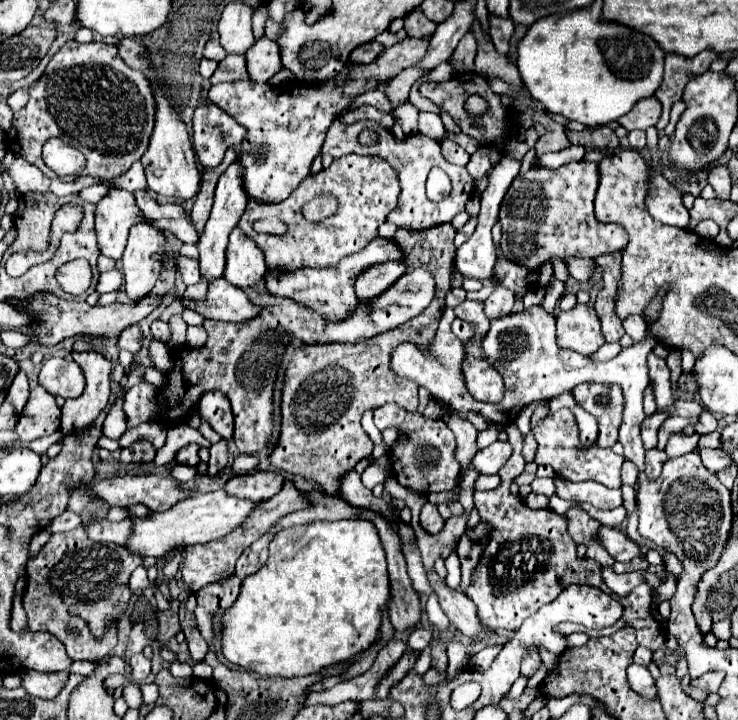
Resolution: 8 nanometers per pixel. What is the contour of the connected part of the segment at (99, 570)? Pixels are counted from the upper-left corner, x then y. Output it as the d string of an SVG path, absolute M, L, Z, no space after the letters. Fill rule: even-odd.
M82 526L62 532L62 534L52 534L50 542L40 550L38 558L32 558L26 566L26 580L28 588L22 598L24 610L28 614L28 628L30 630L44 630L56 636L64 646L66 652L72 660L100 660L108 656L114 646L116 646L116 634L118 628L110 626L106 636L102 640L94 640L92 634L88 632L86 622L72 616L68 612L68 606L74 602L86 602L92 600L94 596L104 596L108 590L112 590L118 584L128 584L128 578L134 568L142 564L140 556L130 554L122 546L116 544L96 544L86 536L86 530ZM68 628L76 628L78 634L76 638L68 632Z

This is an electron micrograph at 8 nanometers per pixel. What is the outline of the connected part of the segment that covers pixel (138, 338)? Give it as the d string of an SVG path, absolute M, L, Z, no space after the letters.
M128 326L122 334L120 334L120 340L118 340L118 348L120 350L130 350L132 354L136 354L140 348L142 348L142 330L140 326Z

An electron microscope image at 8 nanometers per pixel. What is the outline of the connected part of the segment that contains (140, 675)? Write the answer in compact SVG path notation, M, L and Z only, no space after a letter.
M132 654L132 658L130 658L130 668L132 668L130 680L132 680L132 682L142 682L142 680L146 680L148 674L150 674L150 660L148 660L144 654Z

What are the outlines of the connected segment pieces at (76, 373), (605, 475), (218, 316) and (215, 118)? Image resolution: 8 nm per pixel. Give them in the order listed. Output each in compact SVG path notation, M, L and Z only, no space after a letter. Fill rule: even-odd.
M62 356L48 358L42 364L38 382L46 392L62 398L78 398L84 392L84 374L80 366Z
M560 408L556 412L546 414L546 418L532 428L532 434L534 434L534 440L538 442L538 452L536 452L534 462L552 464L554 472L570 482L594 480L594 482L604 484L606 488L620 488L622 486L620 468L622 468L624 458L614 454L610 448L598 448L598 446L584 448L578 438L580 430L578 430L572 410Z
M224 278L214 280L208 286L204 300L192 300L192 298L180 298L180 300L184 308L194 310L208 320L220 320L220 322L244 322L260 312L260 308L254 306L240 288L228 284Z
M200 104L192 120L194 150L204 166L218 166L228 148L238 148L246 130L216 104Z

